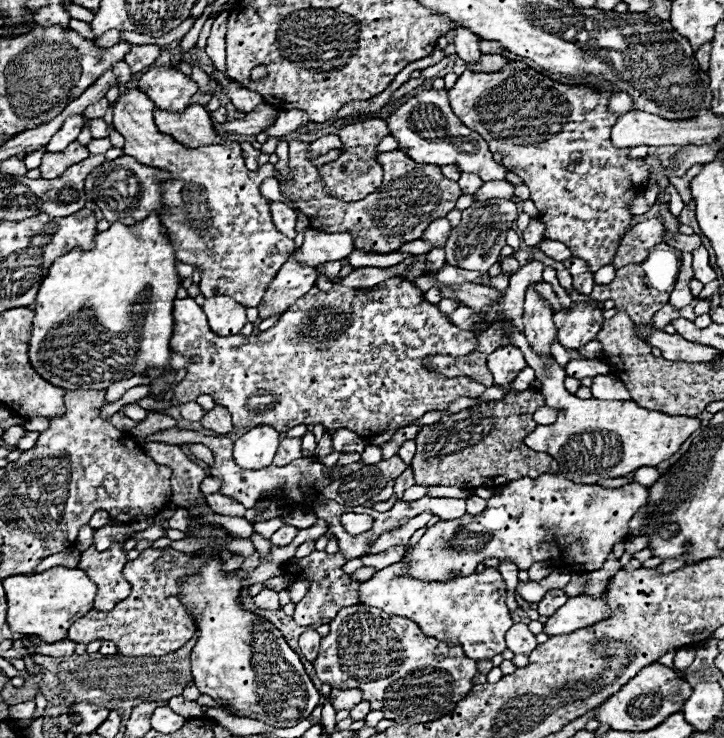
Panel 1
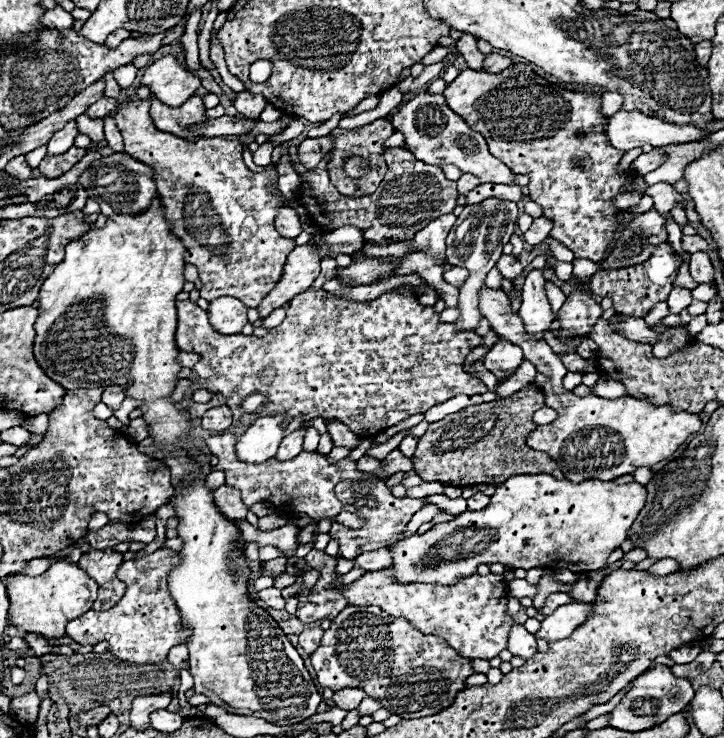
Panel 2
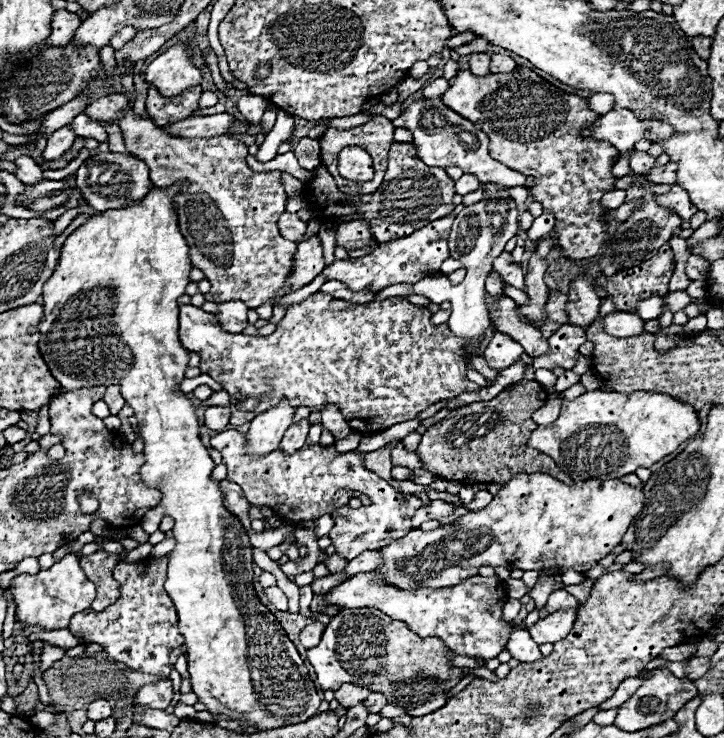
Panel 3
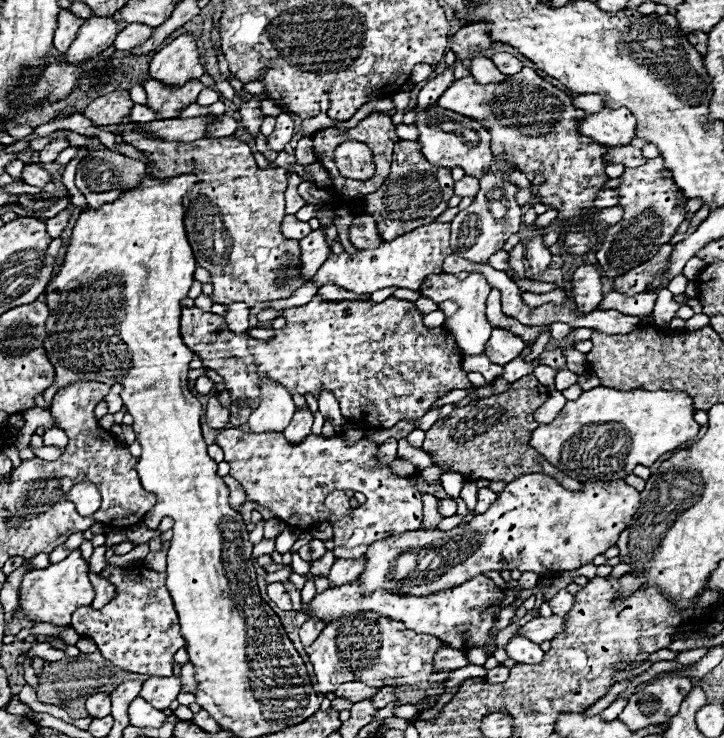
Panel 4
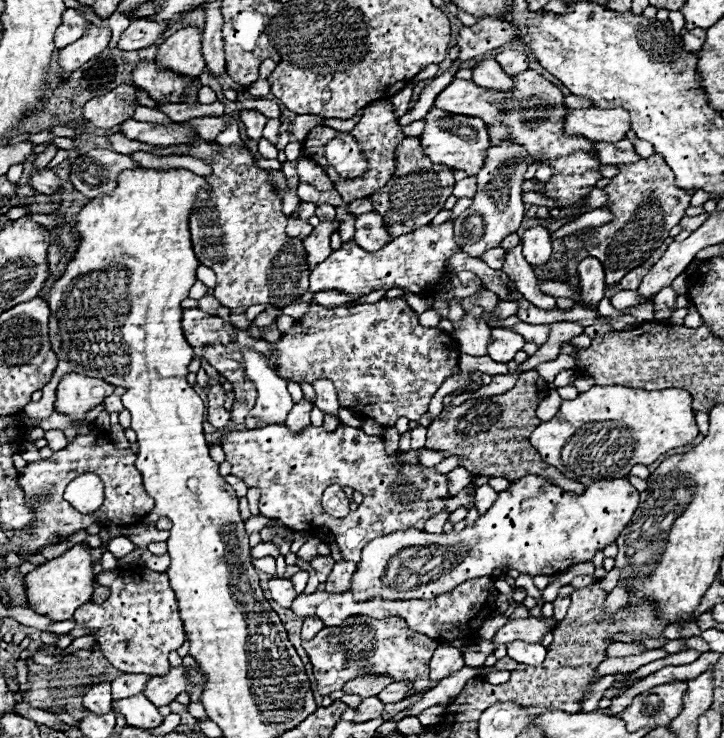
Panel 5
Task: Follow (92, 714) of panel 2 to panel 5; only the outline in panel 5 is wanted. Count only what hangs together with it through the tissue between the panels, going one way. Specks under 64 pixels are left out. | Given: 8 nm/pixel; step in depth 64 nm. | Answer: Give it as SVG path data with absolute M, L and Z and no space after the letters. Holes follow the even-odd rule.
M98 676L100 682L92 684L88 688L88 692L82 698L82 706L94 714L104 714L110 710L110 700L112 700L112 692L110 692L110 682L106 682L106 676Z

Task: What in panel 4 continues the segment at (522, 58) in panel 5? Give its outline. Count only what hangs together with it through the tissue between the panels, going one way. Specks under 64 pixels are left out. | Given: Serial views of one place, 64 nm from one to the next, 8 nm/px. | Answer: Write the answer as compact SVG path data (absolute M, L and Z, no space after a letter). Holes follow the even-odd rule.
M498 52L498 54L492 56L492 60L494 60L496 68L498 68L502 74L506 74L506 76L518 74L518 72L524 68L522 62L520 62L514 54L510 54L510 52Z

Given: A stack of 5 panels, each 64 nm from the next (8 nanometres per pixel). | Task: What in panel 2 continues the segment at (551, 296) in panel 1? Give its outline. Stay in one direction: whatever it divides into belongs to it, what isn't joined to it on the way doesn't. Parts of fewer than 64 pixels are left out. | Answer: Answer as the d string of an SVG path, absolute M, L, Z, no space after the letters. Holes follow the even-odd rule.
M547 281L544 285L544 289L546 294L548 294L548 300L550 306L552 306L552 312L556 314L558 310L560 310L560 306L564 304L564 300L566 300L566 296L564 296L564 292L558 288L558 286L554 286L551 281Z

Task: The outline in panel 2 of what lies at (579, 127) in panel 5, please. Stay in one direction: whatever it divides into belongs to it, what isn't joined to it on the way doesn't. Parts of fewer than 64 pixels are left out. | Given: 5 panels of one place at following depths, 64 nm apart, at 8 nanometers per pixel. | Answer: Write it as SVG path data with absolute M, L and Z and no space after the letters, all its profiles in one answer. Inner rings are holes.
M620 110L614 116L608 116L606 136L614 148L626 152L642 144L668 146L674 142L700 140L704 132L694 126L676 126L654 116L644 116L640 112Z

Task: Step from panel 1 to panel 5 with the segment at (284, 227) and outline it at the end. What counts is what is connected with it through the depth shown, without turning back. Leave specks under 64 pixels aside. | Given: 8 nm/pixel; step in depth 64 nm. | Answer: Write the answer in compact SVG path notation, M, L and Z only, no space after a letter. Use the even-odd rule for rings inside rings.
M288 220L288 226L286 226L286 234L292 236L292 238L300 238L304 240L306 236L312 234L312 226L306 222L306 220Z

